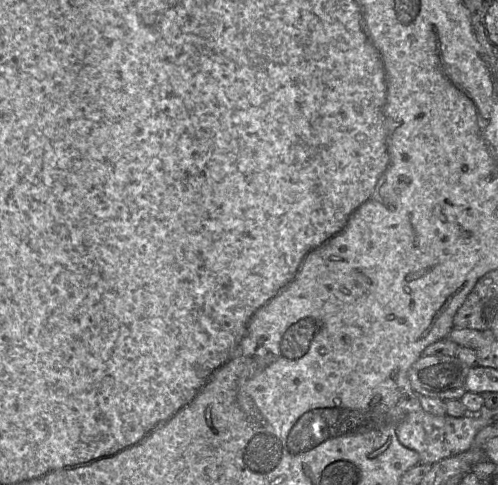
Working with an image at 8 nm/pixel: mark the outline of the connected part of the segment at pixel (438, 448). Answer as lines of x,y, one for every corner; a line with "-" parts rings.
418,397
417,405
400,421
396,434
402,445
419,454
420,463
433,465
444,458
468,451
473,446
479,429
479,414
467,413
463,417
452,417
447,414
436,416
421,408

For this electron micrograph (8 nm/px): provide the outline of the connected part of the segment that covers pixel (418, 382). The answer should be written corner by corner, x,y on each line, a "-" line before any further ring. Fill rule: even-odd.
421,355
409,370
409,380
417,395
441,400
460,400
467,392
465,382
470,369
456,356

